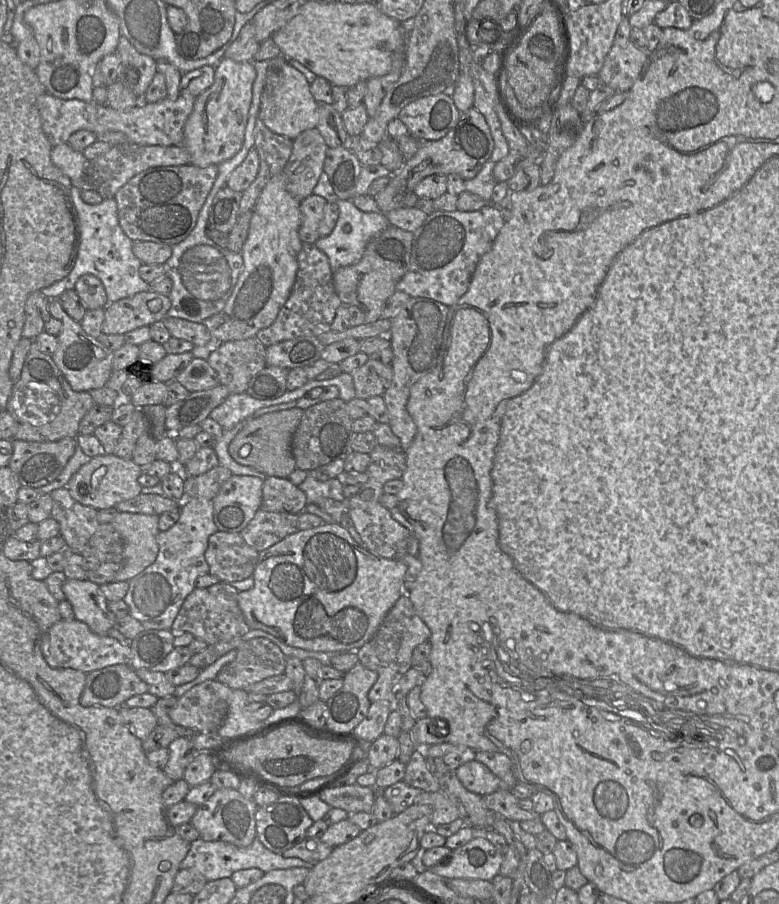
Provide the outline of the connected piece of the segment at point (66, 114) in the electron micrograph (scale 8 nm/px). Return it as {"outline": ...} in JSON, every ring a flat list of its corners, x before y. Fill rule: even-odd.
{"outline":[[47,92,37,98,37,108,42,122,42,128,52,146,68,143,70,136,79,130,88,130,97,136,109,131,119,131,126,135,129,142,140,145,162,145,171,146,182,143,185,124,192,113,195,97,191,94,181,92,177,99,165,98,155,103,141,102,138,106,126,109,115,110,106,105,99,104,94,100,84,102,78,99,61,99]]}

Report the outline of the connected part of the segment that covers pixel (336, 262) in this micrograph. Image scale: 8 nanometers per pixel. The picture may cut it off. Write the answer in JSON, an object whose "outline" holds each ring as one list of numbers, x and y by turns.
{"outline":[[338,200,337,205,339,217,333,232,329,236,319,237,315,242,315,245,327,255,332,271,358,262,367,244,391,225,386,214,380,211,362,211,351,200]]}

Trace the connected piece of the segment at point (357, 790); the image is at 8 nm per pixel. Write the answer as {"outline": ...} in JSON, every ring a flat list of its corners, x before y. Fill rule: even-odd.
{"outline":[[357,783,345,784,338,788,327,789,319,797,330,807,343,809,347,813,372,812,376,790]]}

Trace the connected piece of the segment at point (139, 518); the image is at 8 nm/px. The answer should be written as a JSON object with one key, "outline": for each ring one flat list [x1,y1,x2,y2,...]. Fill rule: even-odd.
{"outline":[[119,512,111,524,124,540,123,565,113,582,129,581,157,558,159,516]]}

